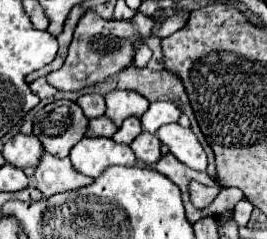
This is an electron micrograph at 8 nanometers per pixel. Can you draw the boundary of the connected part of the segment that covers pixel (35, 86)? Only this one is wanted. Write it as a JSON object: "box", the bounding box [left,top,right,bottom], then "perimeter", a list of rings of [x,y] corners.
{"box":[30,77,58,99],"perimeter":[[[44,77],[36,79],[34,83],[30,83],[30,89],[32,89],[40,99],[48,99],[48,97],[54,97],[54,95],[58,93],[54,87],[50,87],[50,85],[46,83],[46,79],[44,79]]]}

